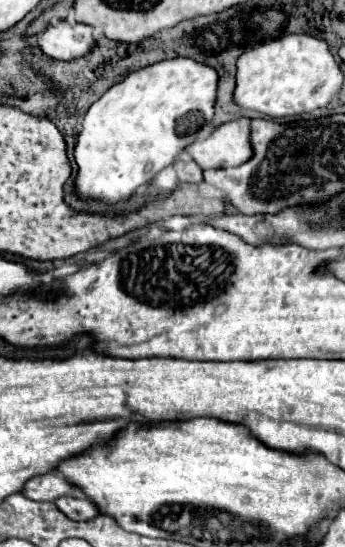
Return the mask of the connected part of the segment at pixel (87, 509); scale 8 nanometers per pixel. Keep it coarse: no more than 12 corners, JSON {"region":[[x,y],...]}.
{"region":[[68,495],[64,507],[70,519],[92,519],[96,505],[86,497]]}

